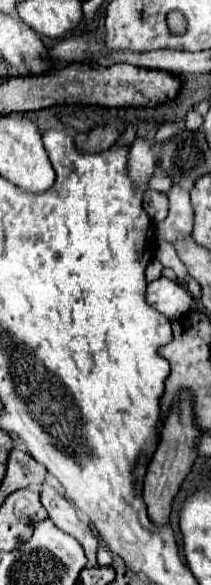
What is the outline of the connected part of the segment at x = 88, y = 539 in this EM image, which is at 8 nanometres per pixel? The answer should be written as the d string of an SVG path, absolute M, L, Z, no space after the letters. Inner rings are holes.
M44 483L40 499L42 499L42 505L48 511L50 519L54 521L54 525L58 529L62 529L64 533L72 535L84 547L88 565L96 565L98 537L92 533L90 525L78 517L78 511L74 509L74 505L68 499L64 499L62 495L58 495L48 483Z

